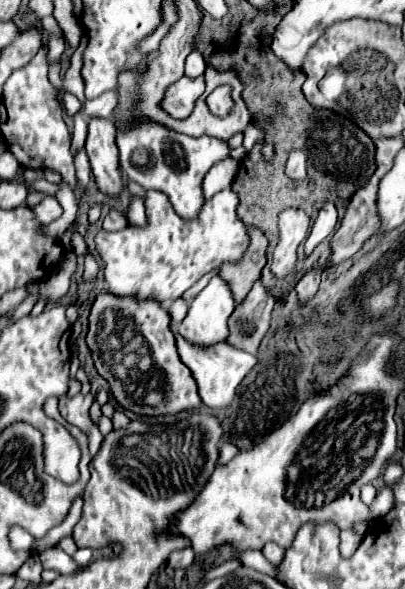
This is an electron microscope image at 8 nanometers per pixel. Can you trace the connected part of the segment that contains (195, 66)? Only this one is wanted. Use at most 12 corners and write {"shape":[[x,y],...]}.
{"shape":[[191,52],[185,62],[187,78],[205,72],[205,60],[199,52]]}

